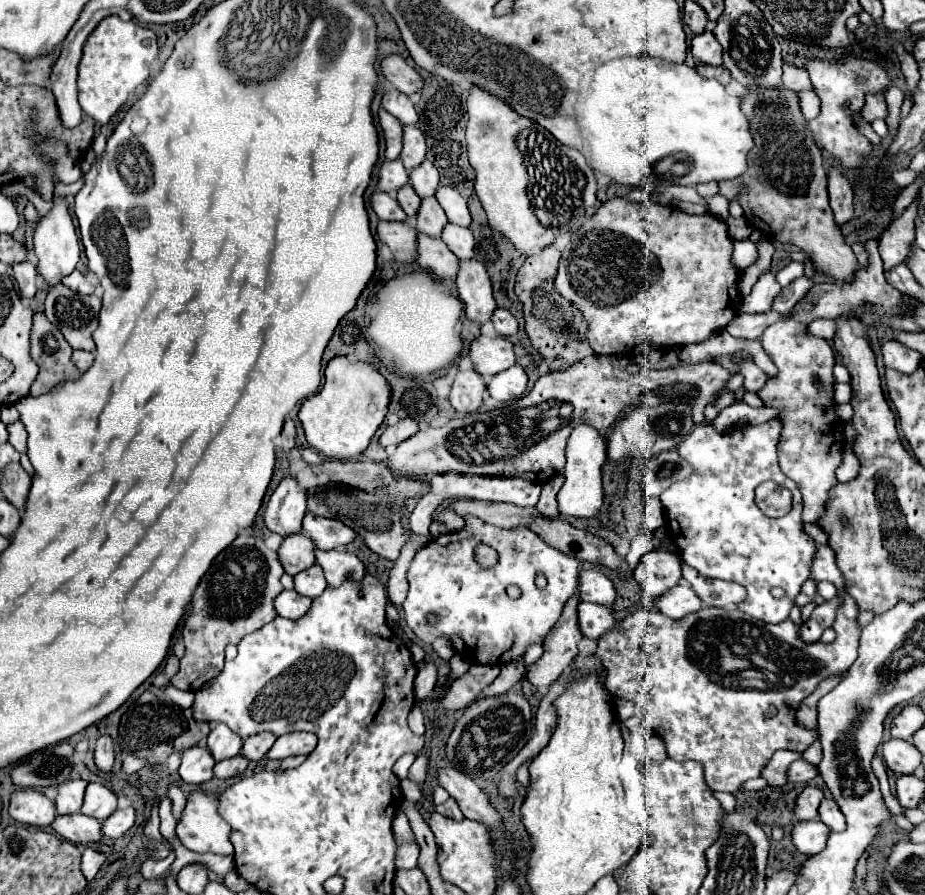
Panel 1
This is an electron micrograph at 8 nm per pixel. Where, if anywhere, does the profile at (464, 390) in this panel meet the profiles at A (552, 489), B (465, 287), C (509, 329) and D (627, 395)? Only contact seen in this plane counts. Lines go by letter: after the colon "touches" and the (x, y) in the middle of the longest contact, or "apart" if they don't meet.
A: apart
B: apart
C: apart
D: touches (467, 414)

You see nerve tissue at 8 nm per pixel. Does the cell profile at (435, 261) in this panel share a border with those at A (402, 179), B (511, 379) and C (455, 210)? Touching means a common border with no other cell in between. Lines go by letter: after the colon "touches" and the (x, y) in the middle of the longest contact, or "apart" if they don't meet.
A: apart
B: apart
C: apart

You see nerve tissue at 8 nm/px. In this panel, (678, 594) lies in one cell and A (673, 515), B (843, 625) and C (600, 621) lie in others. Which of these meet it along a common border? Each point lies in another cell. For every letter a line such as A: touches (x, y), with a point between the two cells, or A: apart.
A: apart
B: touches (678, 619)
C: apart

